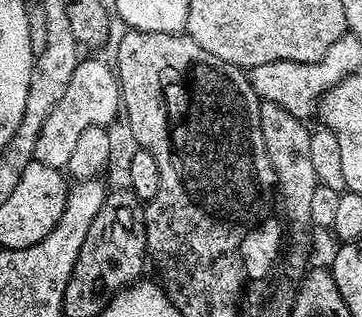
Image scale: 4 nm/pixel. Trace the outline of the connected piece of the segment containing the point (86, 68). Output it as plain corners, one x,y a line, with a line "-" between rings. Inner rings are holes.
102,57
83,58
76,65
76,73
72,73
72,81
68,81
68,89
64,89
64,97
56,101
56,109
48,113
48,121
44,121
44,129
40,129
34,162
65,169
80,133
93,127
107,128
119,114
120,92
115,68

